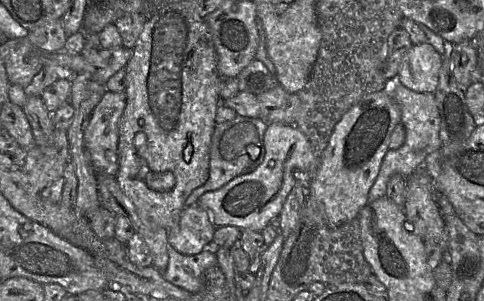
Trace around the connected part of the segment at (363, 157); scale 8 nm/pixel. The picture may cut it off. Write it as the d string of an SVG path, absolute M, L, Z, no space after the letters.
M381 90L365 95L336 124L319 168L307 188L307 198L318 203L328 225L338 227L358 218L361 209L369 204L368 194L389 150L390 136L400 123L398 104L388 92Z

